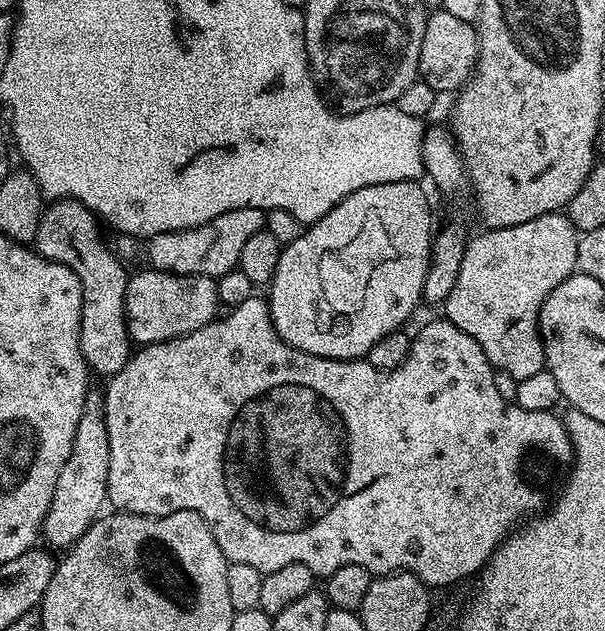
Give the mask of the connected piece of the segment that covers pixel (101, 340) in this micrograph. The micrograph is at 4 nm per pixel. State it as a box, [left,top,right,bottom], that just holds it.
[34,199,134,378]

